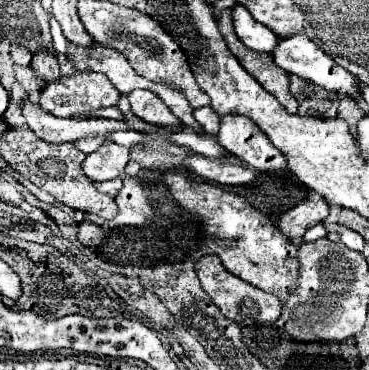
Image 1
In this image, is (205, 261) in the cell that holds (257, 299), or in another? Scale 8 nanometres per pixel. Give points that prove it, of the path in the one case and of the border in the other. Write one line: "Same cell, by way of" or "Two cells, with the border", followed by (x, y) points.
Same cell, by way of (254, 296), (204, 279)

